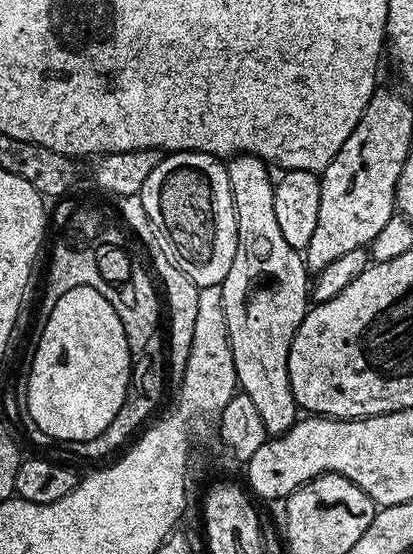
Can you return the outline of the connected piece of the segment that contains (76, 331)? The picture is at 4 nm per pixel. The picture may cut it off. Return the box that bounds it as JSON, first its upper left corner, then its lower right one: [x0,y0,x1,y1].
[26,287,132,441]

